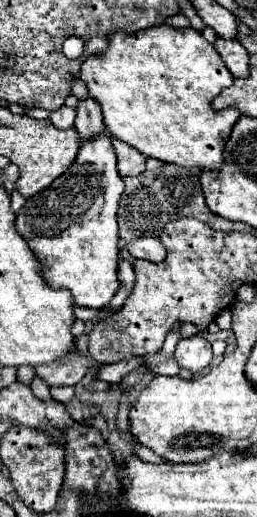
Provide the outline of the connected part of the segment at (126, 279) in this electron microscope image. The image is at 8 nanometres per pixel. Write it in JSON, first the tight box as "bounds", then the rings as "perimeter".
{"bounds":[109,258,135,312],"perimeter":[[[121,258],[121,260],[119,260],[117,278],[119,278],[119,290],[117,290],[117,294],[113,296],[113,300],[111,300],[111,304],[109,304],[109,312],[115,312],[115,310],[127,300],[127,296],[129,296],[131,290],[133,290],[135,276],[133,276],[131,262],[129,262],[127,258]]]}

